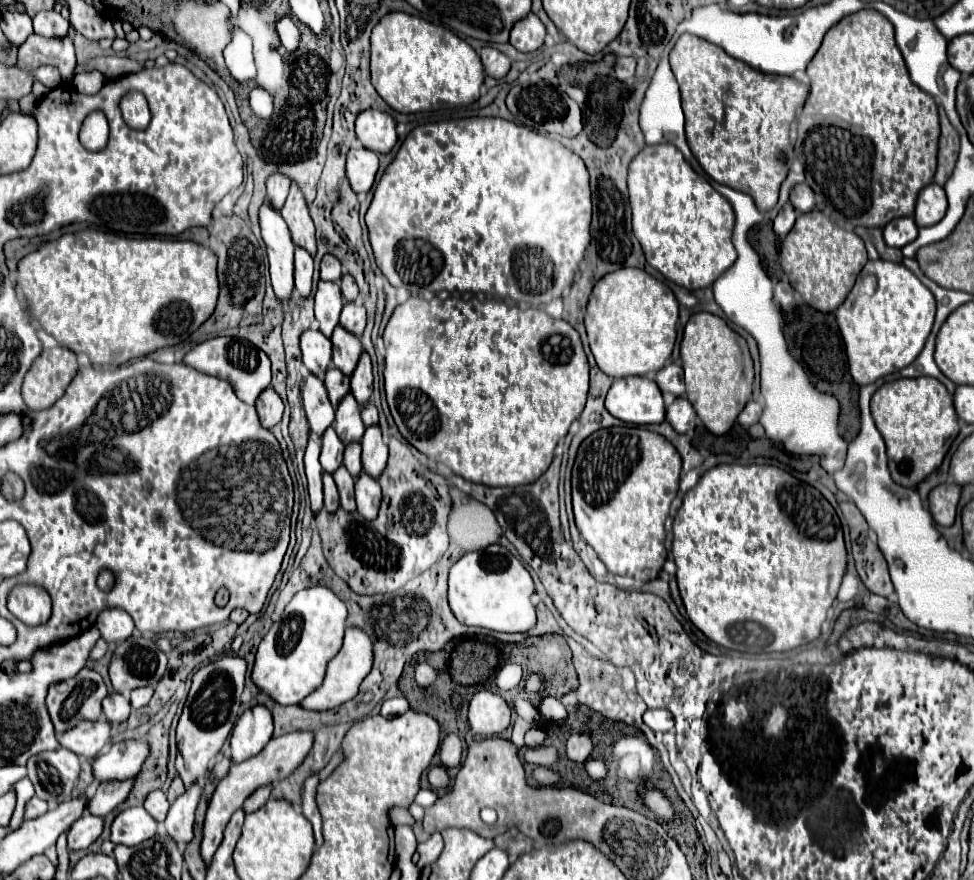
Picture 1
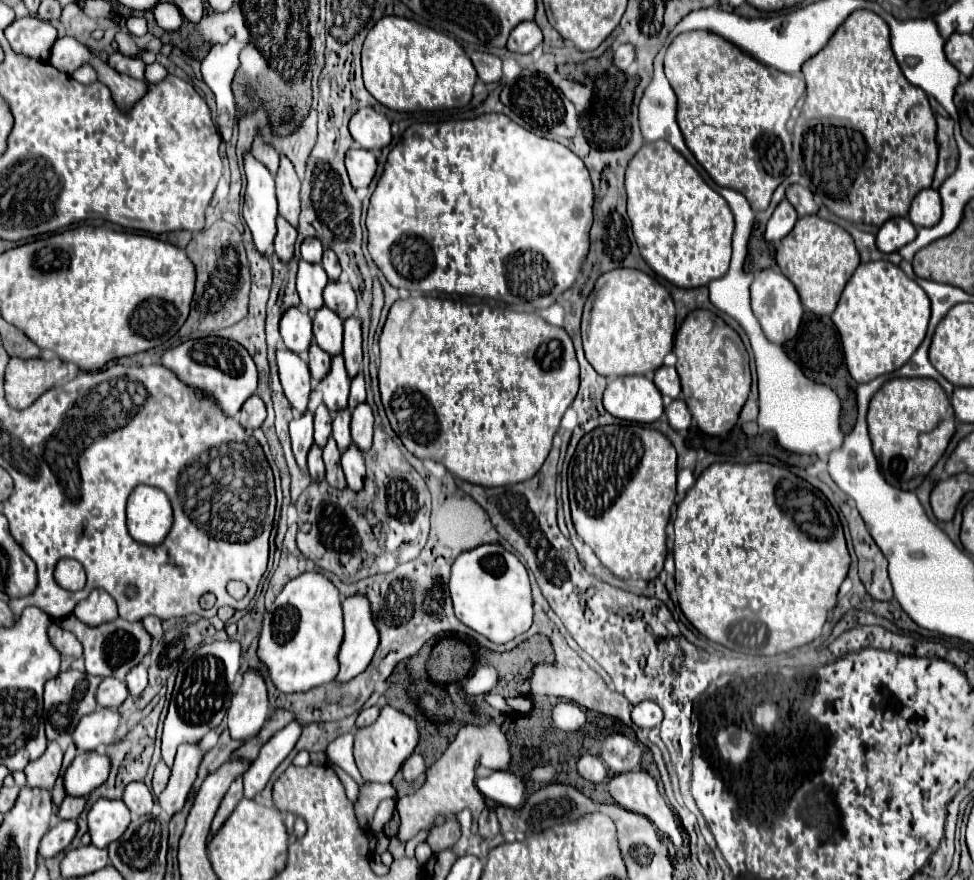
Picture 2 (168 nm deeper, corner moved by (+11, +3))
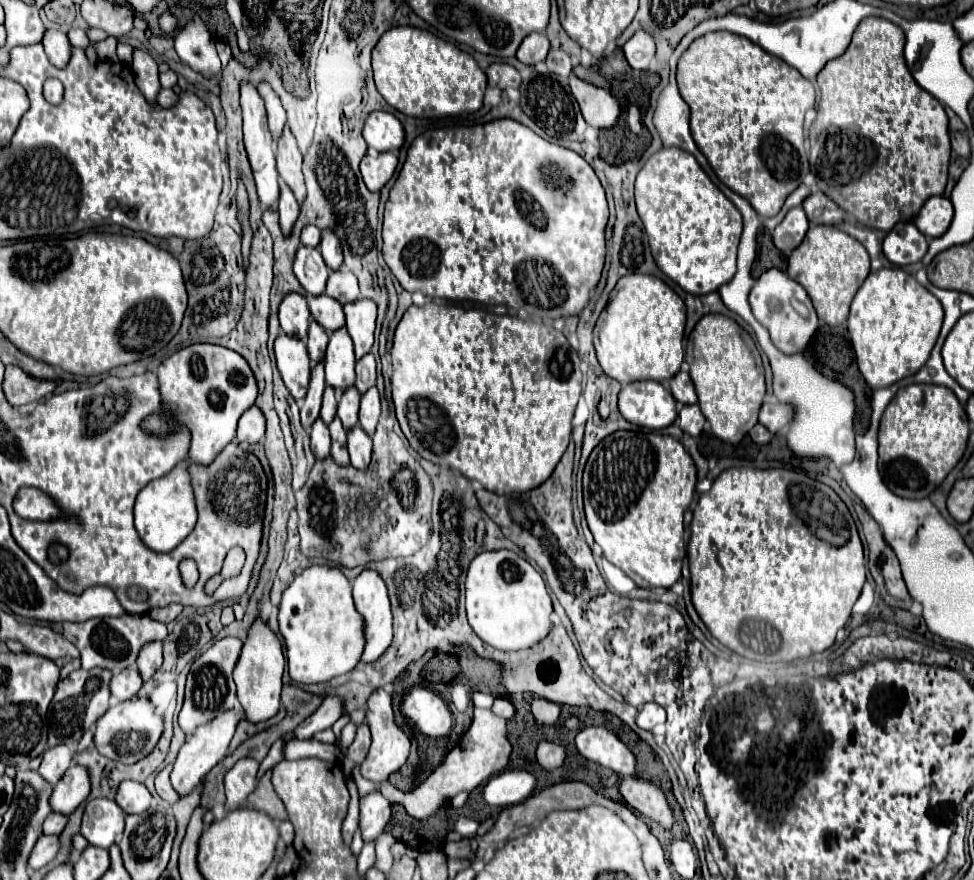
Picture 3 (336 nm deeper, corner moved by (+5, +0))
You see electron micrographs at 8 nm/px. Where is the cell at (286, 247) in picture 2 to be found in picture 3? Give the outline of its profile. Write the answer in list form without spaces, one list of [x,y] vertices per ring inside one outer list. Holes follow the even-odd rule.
[[[279,179],[279,187],[281,187],[281,195],[279,195],[279,215],[281,215],[281,229],[283,233],[291,233],[291,227],[299,215],[299,203],[295,201],[295,195],[291,193],[291,189],[287,187],[287,183],[283,179]]]

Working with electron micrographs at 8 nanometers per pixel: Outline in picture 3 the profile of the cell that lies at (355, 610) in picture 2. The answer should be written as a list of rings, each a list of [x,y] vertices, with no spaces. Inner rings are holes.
[[[363,569],[353,581],[353,599],[357,611],[365,617],[367,645],[361,661],[377,661],[393,639],[393,615],[385,581],[373,569]]]

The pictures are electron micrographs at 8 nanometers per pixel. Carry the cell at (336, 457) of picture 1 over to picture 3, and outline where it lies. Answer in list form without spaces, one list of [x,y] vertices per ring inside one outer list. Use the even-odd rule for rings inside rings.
[[[329,385],[325,387],[323,393],[323,407],[321,407],[321,419],[325,423],[329,423],[337,413],[337,397],[335,397],[335,389],[331,389]]]

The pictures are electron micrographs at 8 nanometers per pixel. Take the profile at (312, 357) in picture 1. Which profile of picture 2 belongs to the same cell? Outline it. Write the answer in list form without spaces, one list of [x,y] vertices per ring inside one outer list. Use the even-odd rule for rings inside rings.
[[[289,308],[281,318],[281,338],[289,350],[305,356],[313,342],[309,314],[303,314],[299,308]]]

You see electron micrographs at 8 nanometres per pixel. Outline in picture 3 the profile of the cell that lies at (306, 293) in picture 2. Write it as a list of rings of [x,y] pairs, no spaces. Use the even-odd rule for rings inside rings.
[[[299,245],[293,259],[293,271],[309,295],[321,295],[325,291],[329,267],[325,265],[317,247]]]

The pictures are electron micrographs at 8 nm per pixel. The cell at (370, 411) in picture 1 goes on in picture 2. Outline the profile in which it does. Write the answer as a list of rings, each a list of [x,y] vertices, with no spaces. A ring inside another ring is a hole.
[[[357,374],[357,376],[351,380],[349,408],[353,410],[353,406],[357,406],[357,402],[365,402],[365,380],[363,380],[363,374]]]

